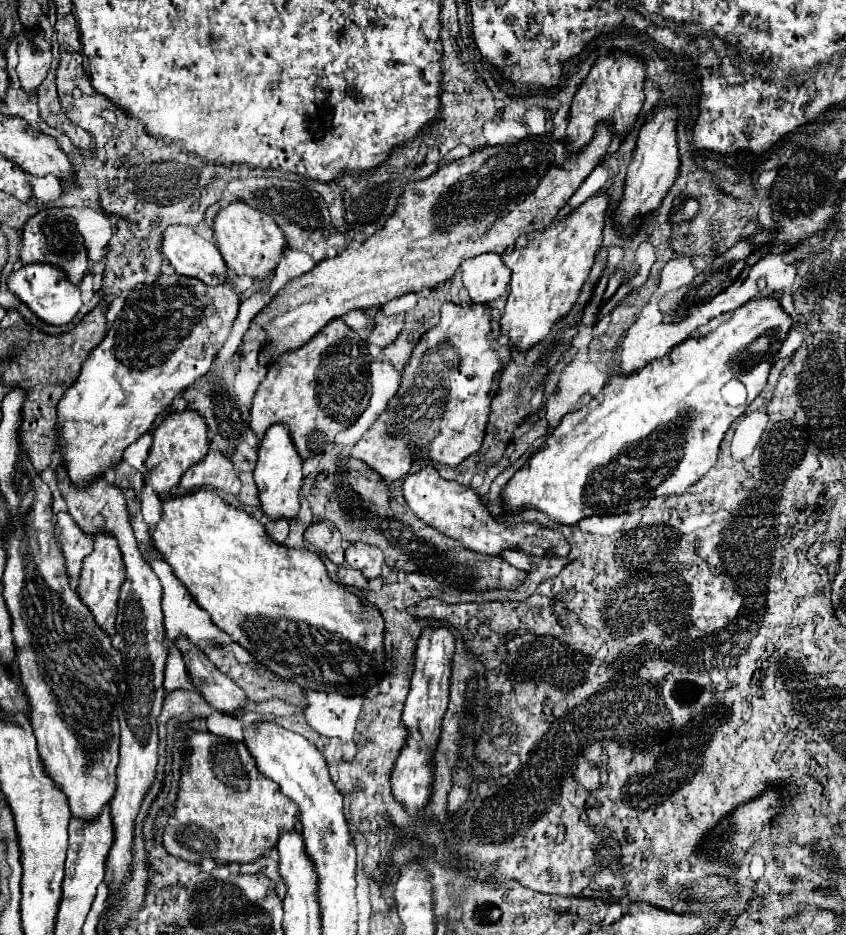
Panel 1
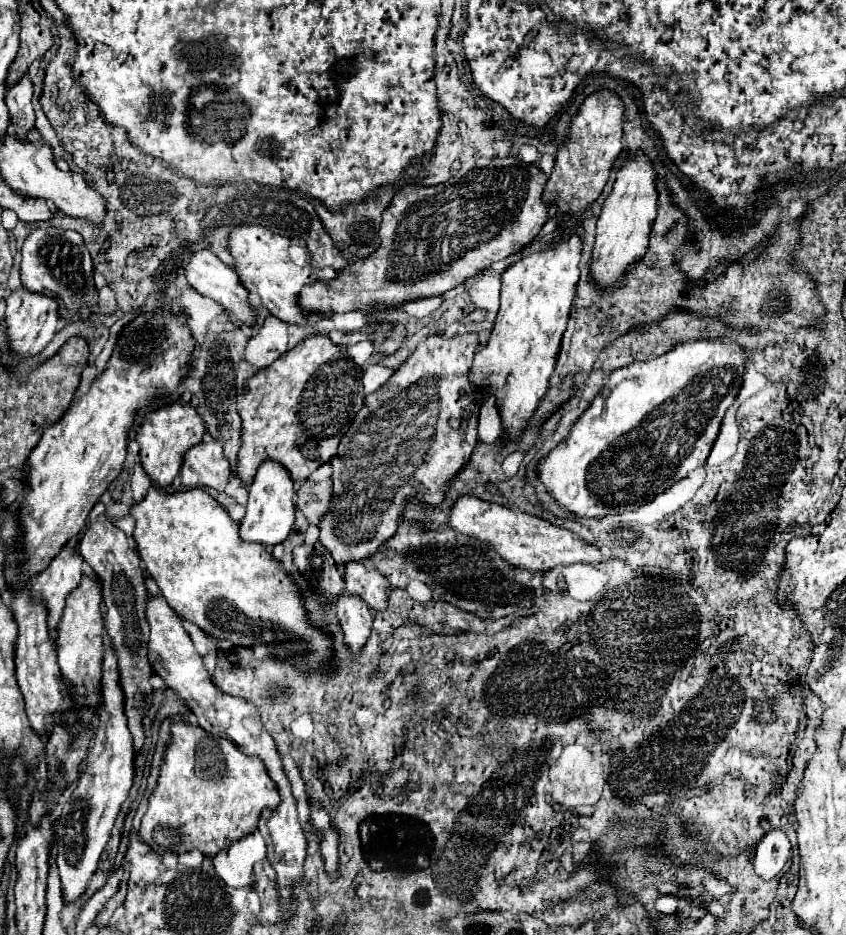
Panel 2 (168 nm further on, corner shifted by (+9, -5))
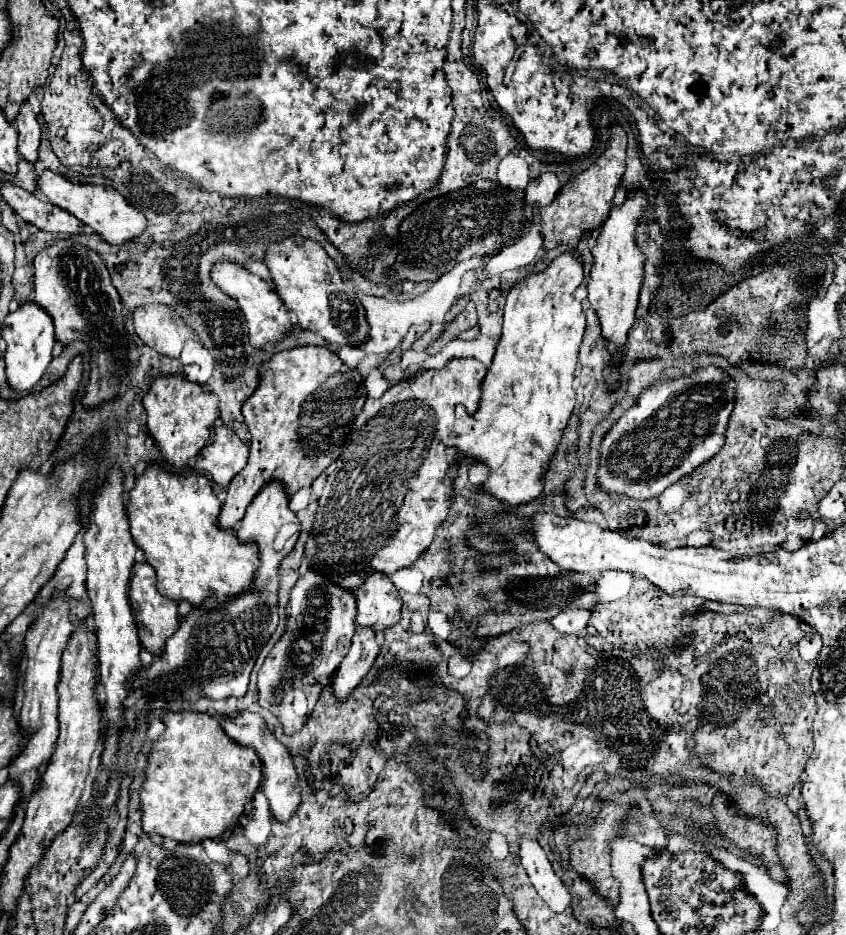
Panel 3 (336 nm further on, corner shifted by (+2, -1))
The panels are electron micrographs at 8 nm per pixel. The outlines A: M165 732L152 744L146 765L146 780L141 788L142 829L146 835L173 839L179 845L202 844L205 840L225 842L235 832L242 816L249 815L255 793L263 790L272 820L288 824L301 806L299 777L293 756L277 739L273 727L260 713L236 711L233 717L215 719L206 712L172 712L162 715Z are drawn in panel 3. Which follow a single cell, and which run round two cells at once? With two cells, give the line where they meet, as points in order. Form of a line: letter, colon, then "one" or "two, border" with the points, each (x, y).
A: two, border (216, 719), (229, 736), (241, 744), (252, 747), (256, 751), (262, 765), (262, 789)

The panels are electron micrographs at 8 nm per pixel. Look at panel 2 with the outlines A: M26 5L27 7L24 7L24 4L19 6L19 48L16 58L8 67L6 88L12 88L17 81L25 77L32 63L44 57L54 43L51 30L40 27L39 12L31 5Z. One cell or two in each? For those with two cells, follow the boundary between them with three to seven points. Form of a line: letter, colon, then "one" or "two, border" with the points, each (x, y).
A: one

